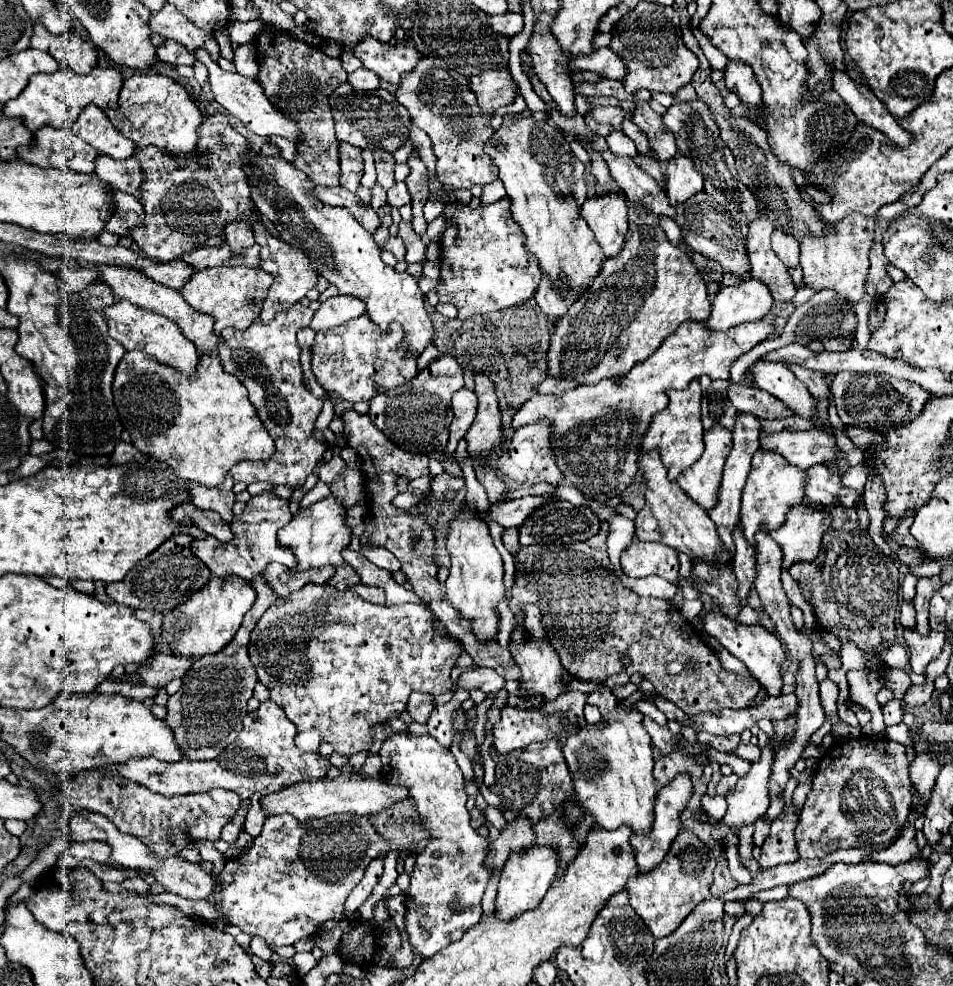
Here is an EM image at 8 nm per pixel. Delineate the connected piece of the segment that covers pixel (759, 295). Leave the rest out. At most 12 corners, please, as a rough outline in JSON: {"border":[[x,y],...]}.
{"border":[[759,279],[717,293],[705,325],[727,331],[763,319],[773,297]]}

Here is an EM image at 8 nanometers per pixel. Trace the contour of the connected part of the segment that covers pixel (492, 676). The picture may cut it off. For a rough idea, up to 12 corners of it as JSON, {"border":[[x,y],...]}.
{"border":[[491,669],[461,673],[457,687],[497,693],[505,679]]}

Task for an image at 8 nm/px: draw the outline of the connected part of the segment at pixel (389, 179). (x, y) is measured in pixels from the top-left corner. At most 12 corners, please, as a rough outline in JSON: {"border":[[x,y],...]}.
{"border":[[375,149],[377,183],[389,189],[393,179],[395,159],[383,149]]}

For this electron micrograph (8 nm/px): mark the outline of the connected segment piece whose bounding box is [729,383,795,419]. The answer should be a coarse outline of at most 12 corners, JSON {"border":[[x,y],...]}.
{"border":[[733,383],[729,401],[759,419],[785,419],[795,411],[757,387]]}

